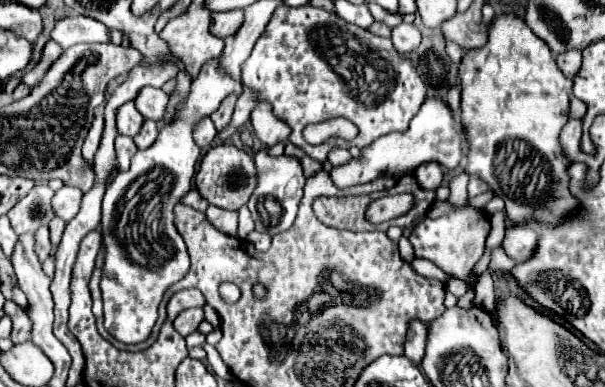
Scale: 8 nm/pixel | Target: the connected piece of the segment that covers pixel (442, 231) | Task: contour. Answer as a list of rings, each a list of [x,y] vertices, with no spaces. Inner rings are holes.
[[[466,171],[458,173],[456,177],[452,177],[450,183],[448,183],[448,187],[450,187],[448,203],[454,209],[450,213],[438,217],[438,219],[422,221],[412,231],[412,235],[408,237],[412,247],[414,247],[416,257],[430,259],[444,273],[448,273],[452,277],[458,277],[458,279],[468,283],[468,293],[458,299],[458,305],[464,307],[464,309],[472,309],[474,307],[474,287],[476,287],[476,281],[478,281],[478,275],[474,273],[474,267],[482,259],[484,249],[486,249],[486,237],[490,235],[490,217],[482,209],[470,205],[468,181],[470,181],[470,175]]]

